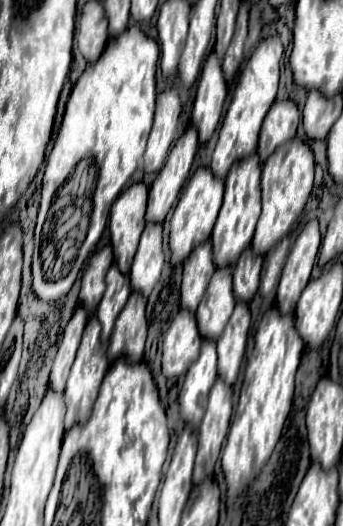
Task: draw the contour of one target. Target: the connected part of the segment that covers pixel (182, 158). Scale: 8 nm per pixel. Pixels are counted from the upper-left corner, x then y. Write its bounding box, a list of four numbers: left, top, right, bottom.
[146,126,198,222]

